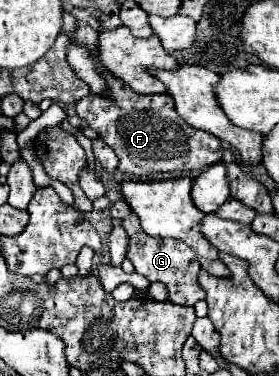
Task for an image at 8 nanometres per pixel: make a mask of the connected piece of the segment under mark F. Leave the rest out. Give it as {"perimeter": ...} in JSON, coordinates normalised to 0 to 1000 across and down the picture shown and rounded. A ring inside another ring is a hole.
{"perimeter":[[[376,191],[376,213],[391,213],[391,245],[405,245],[405,266],[376,266],[369,255],[319,255],[312,266],[283,266],[269,287],[276,309],[297,314],[333,346],[348,346],[355,367],[419,404],[434,457],[527,473],[570,457],[720,457],[742,441],[785,431],[792,372],[749,351],[663,330],[663,319],[634,309],[606,255],[491,255],[462,245],[434,213],[405,213],[391,191]]]}

